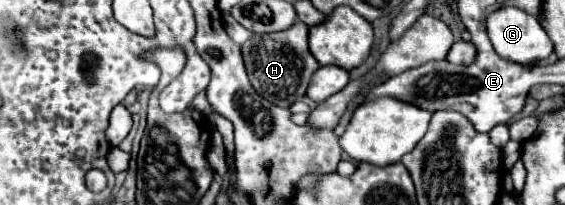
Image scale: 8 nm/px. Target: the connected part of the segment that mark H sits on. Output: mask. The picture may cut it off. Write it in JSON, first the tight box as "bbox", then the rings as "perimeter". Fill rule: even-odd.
{"bbox":[242,22,320,108],"perimeter":[[[302,22],[292,24],[288,30],[272,32],[266,36],[252,34],[252,38],[242,44],[242,56],[254,90],[268,102],[282,108],[290,108],[294,102],[304,98],[310,76],[320,66],[308,48],[308,26]]]}

